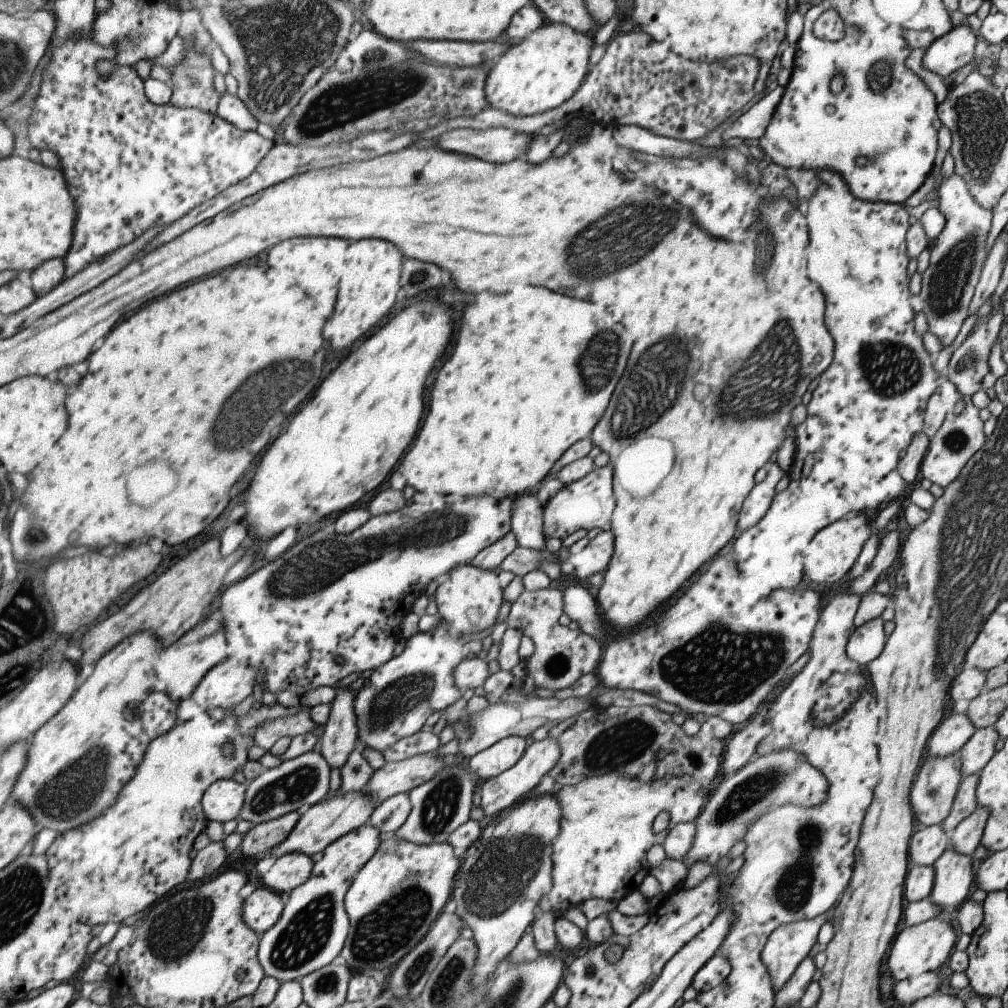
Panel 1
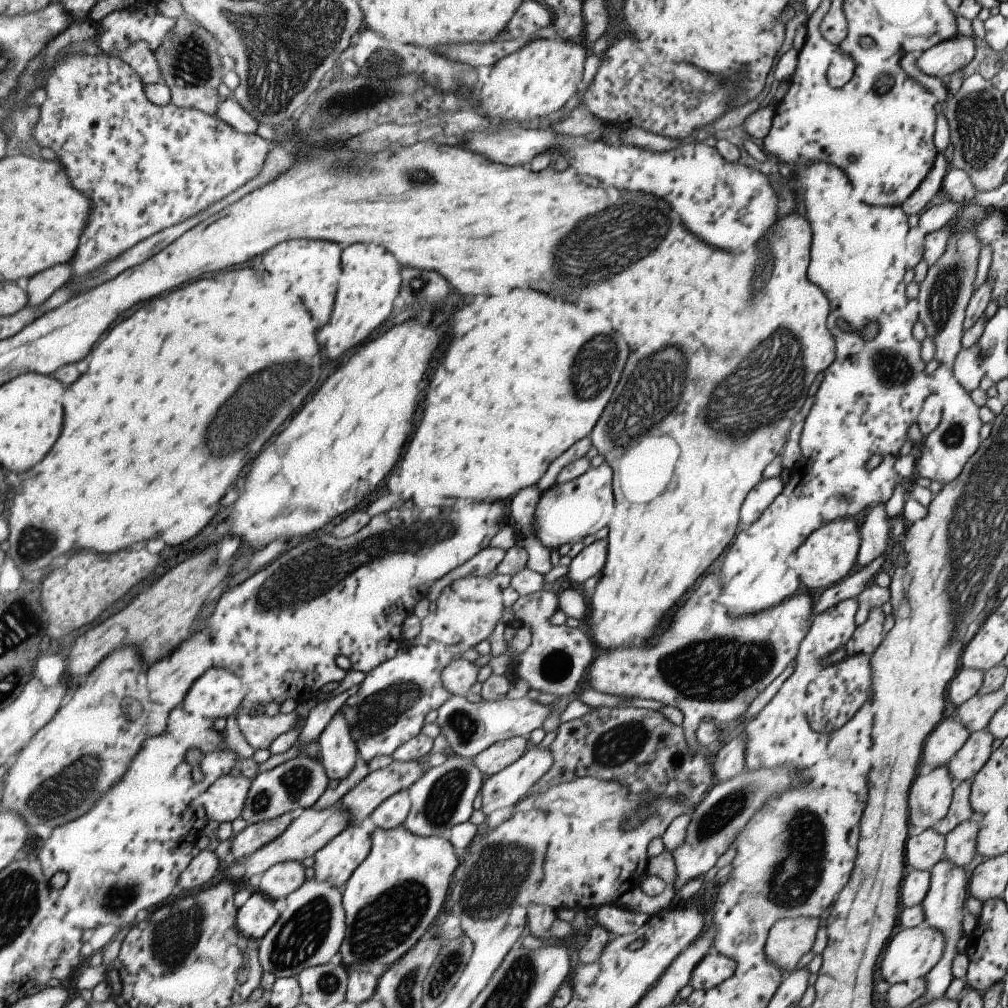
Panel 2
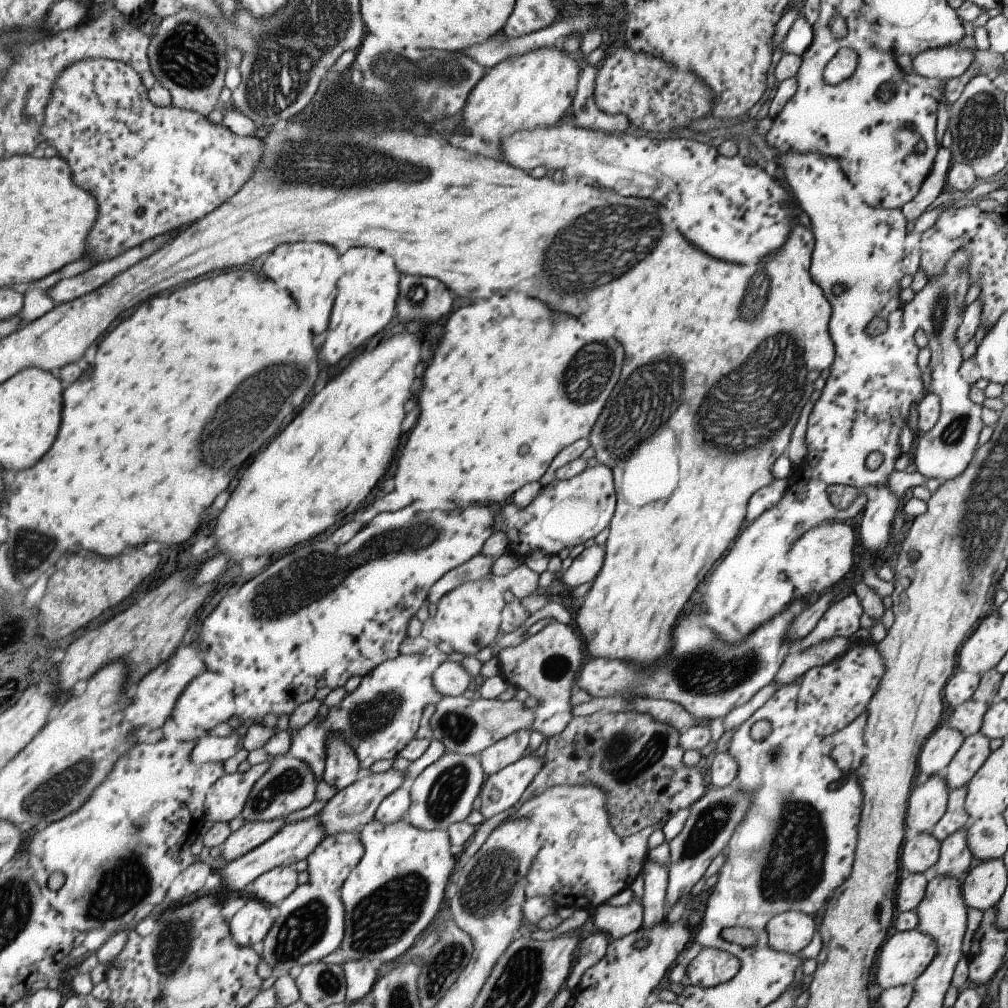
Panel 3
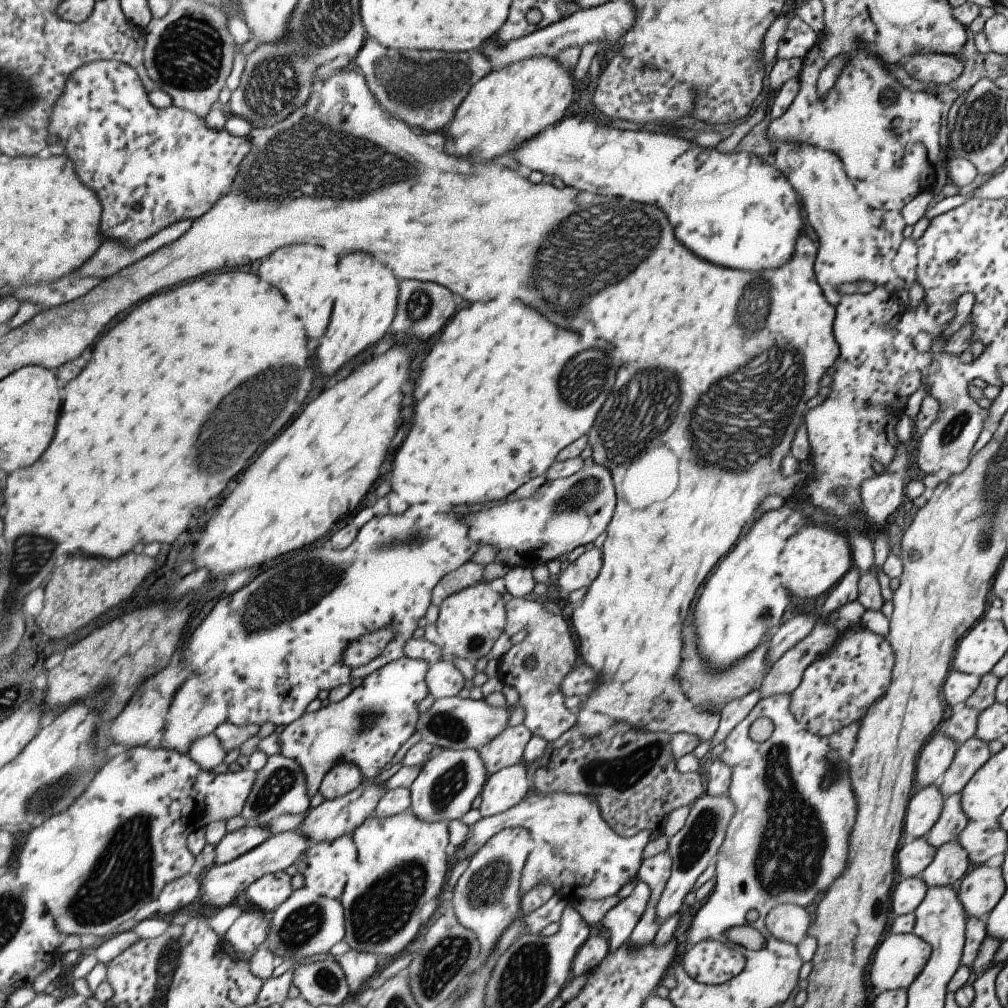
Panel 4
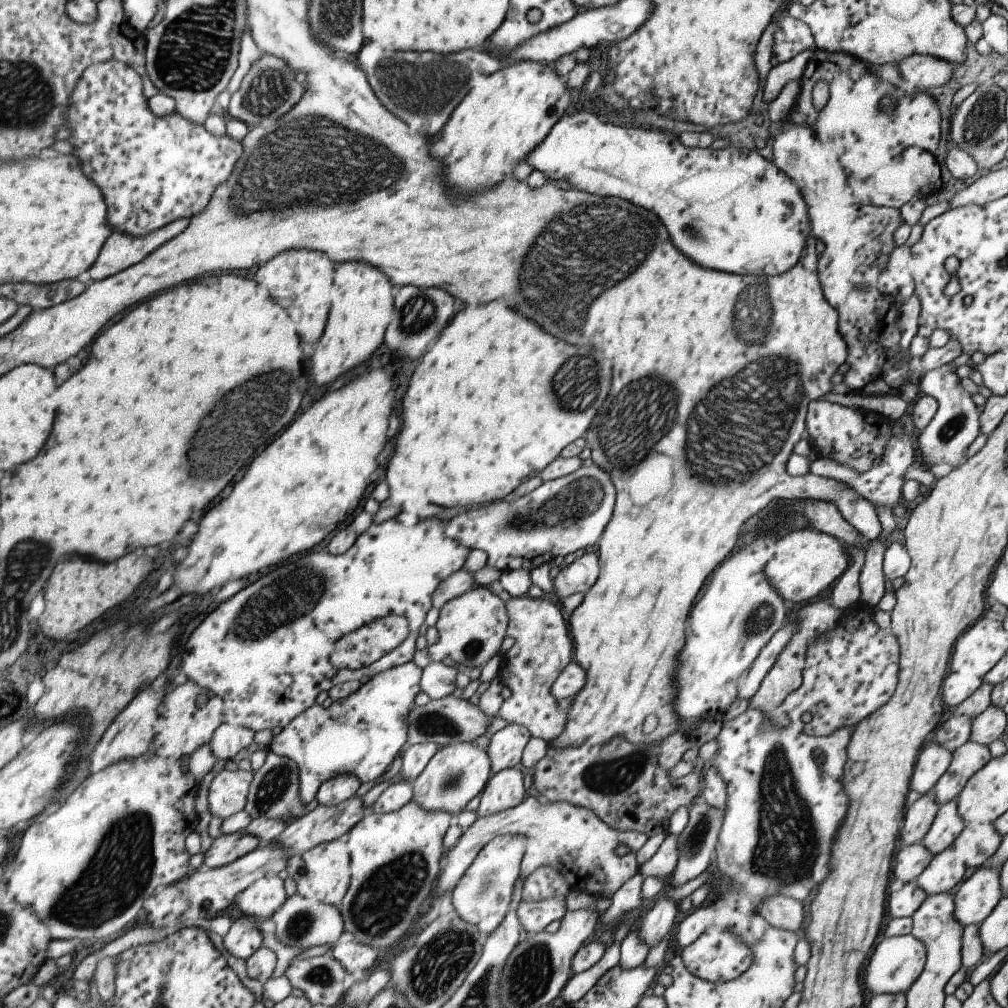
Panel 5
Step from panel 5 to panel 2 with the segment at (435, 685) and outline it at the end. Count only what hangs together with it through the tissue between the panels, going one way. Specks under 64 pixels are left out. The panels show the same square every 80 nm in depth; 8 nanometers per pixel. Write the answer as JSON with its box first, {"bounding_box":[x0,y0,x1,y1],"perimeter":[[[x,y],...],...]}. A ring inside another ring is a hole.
{"bounding_box":[441,659,479,696],"perimeter":[[[452,659],[441,670],[441,686],[451,695],[464,696],[476,682],[479,669],[473,662]]]}

